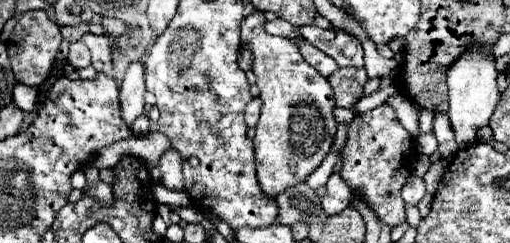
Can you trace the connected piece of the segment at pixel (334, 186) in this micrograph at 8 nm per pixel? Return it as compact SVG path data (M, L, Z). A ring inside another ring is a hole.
M332 173L328 183L326 183L326 195L320 199L322 203L322 211L326 215L338 215L340 211L344 211L346 207L350 207L352 203L352 191L348 189L348 185L338 177L338 173Z

